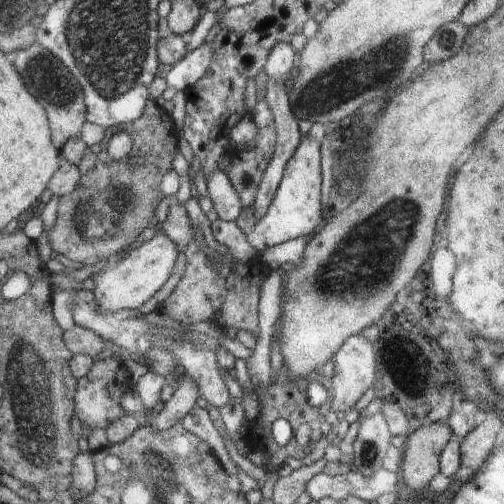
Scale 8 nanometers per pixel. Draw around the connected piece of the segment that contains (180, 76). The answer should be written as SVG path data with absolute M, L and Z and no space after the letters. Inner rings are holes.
M212 43L198 46L195 51L190 51L187 56L178 62L168 74L165 82L170 88L184 92L205 76L213 58Z

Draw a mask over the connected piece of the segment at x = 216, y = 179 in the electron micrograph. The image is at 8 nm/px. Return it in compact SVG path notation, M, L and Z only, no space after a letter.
M218 169L208 175L208 197L218 213L218 219L222 221L236 221L243 205L239 195L226 177L224 169Z

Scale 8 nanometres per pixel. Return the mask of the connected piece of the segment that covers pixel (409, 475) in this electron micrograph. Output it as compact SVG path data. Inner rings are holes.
M434 422L434 424L428 424L420 430L414 432L414 436L407 436L404 443L404 448L401 456L402 476L404 476L404 482L412 488L412 490L420 491L420 488L428 486L430 480L438 474L438 460L441 460L440 454L442 454L446 448L446 445L450 441L450 427L442 422Z

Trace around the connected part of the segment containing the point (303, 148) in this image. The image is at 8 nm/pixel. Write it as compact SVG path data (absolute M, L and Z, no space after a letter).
M302 138L300 145L296 148L294 155L286 164L282 181L278 186L276 195L269 208L255 226L246 233L246 241L254 251L262 254L267 249L285 244L290 240L303 238L308 232L319 229L318 224L322 222L322 178L320 178L320 146L318 142L308 138Z

